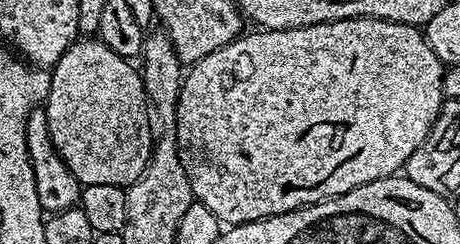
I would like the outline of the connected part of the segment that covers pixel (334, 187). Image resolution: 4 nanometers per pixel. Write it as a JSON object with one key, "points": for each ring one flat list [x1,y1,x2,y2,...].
{"points":[[352,17,351,19,339,19,338,21,328,21,318,25,308,25,298,29,267,29,264,31,253,31,257,33,246,32,244,35,237,37,231,43,219,47,219,51,211,51,201,61,196,61,192,67,184,74,179,103,177,104,177,148,181,150,181,162,187,171,187,179,191,183,191,191,196,200,202,201,226,226,242,225,252,221,261,221,264,217,274,217,284,213,293,213,297,209,304,209,306,205,318,205,320,201,330,201,332,197,343,195,355,187,363,187,372,181,378,181,384,177,392,177,400,174,405,168,407,159,411,159,411,154,415,152,415,147,419,147,427,139,431,127,437,118,437,112,441,110,443,98,441,96,441,74,443,66,435,51,427,43,424,32,416,25,404,25,394,21,384,21,374,17]]}

